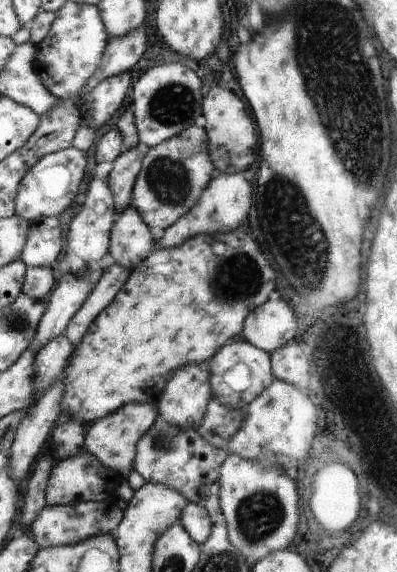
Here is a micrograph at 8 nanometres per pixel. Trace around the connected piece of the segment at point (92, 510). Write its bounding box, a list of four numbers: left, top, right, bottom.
[29,502,124,550]

